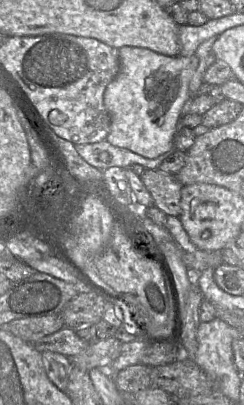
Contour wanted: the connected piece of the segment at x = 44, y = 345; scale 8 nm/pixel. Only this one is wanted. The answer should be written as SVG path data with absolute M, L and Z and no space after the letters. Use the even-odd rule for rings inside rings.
M64 327L58 332L43 337L33 343L35 349L40 353L51 351L60 353L67 357L74 357L90 346L90 342L81 339L74 329Z

